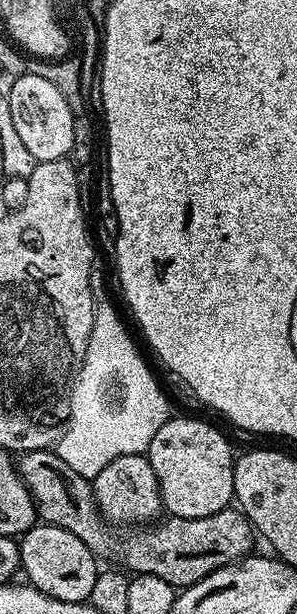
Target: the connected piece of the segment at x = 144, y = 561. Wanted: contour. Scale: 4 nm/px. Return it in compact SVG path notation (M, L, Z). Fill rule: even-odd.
M55 450L23 452L18 459L18 470L36 503L37 516L47 526L61 527L74 533L74 537L78 537L78 541L82 541L82 545L86 545L86 549L90 549L97 557L112 555L116 551L129 572L162 577L162 581L177 589L202 581L202 577L214 569L236 563L253 550L254 528L243 511L235 506L229 505L218 513L210 513L210 517L168 517L165 523L156 521L148 526L124 529L116 539L117 528L110 525L96 508L91 482L74 473L74 469L70 469L70 465L66 465L66 461L62 461Z

